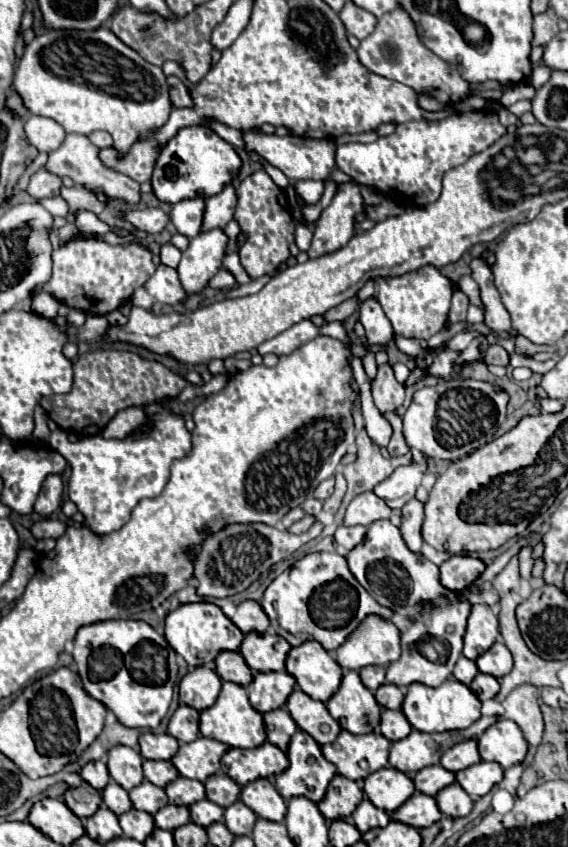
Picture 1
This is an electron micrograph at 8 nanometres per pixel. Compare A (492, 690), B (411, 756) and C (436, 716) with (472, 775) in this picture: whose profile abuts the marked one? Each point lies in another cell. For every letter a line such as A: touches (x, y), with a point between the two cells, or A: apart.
A: apart
B: apart
C: apart

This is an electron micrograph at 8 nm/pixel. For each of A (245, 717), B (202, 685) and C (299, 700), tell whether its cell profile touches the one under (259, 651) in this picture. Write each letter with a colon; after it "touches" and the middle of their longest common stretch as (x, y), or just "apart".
A: apart
B: apart
C: apart

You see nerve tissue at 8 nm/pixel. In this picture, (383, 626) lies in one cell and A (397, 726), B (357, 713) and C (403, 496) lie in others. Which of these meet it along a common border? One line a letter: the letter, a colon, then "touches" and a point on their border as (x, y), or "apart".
A: apart
B: touches (351, 670)
C: apart

